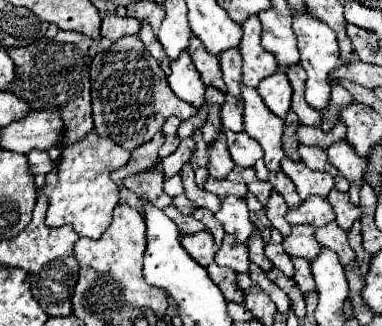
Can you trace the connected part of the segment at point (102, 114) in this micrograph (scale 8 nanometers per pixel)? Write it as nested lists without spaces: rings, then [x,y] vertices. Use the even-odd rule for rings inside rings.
[[[138,36],[120,38],[108,52],[96,54],[90,66],[90,78],[94,128],[98,134],[112,138],[118,146],[124,146],[124,150],[134,150],[136,146],[150,142],[170,116],[178,116],[180,120],[196,116],[194,106],[188,106],[168,90],[164,70]]]

